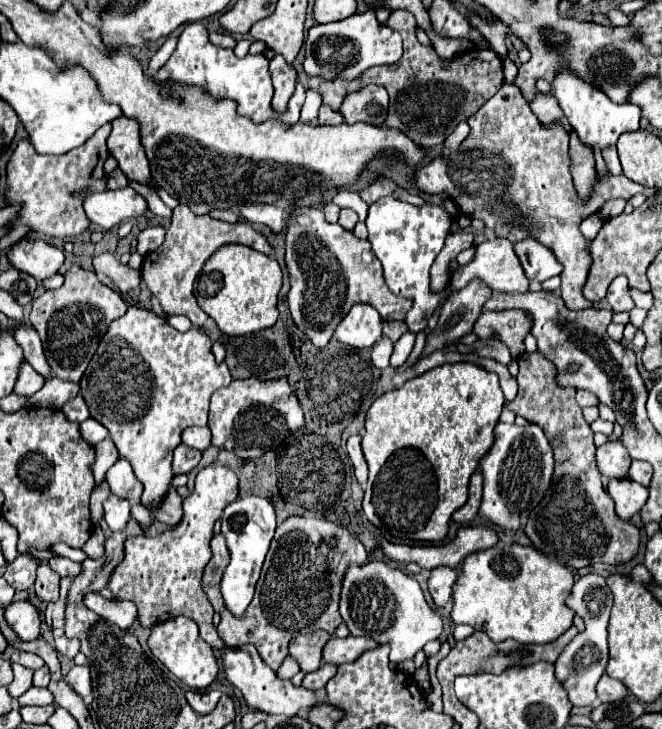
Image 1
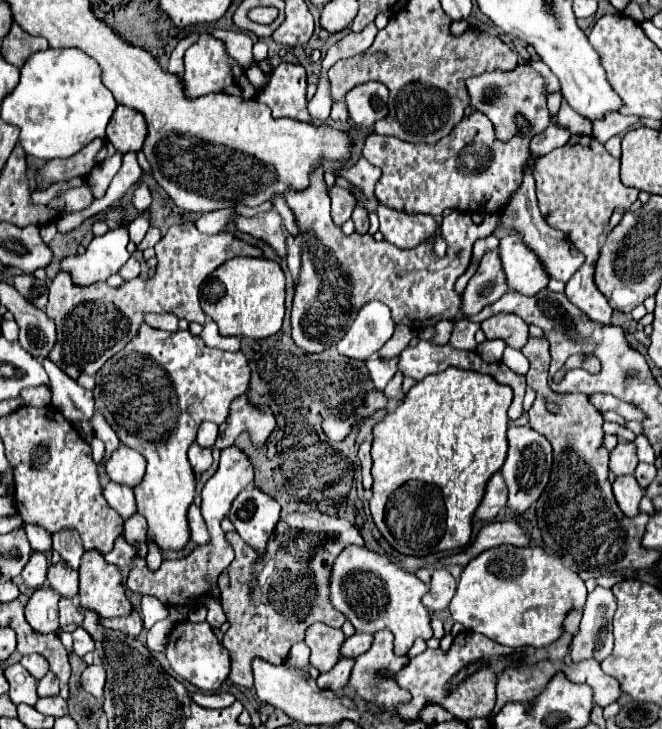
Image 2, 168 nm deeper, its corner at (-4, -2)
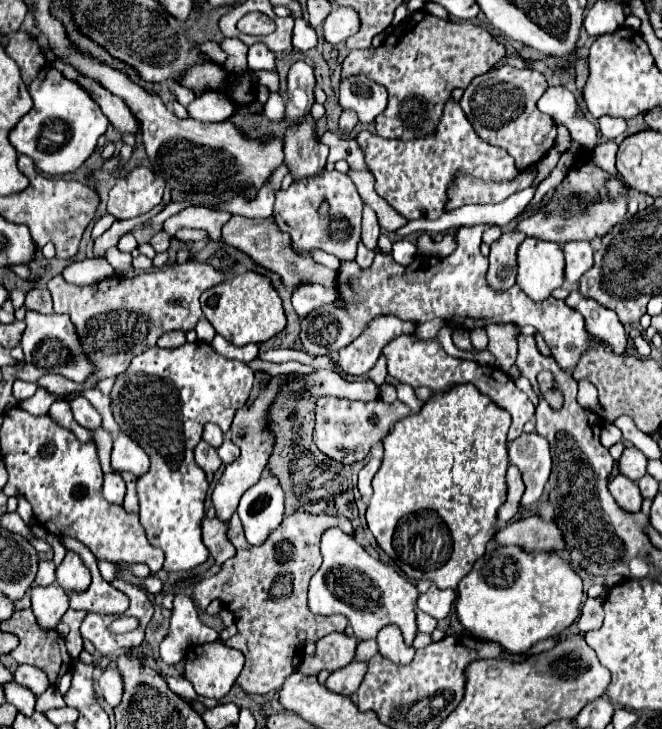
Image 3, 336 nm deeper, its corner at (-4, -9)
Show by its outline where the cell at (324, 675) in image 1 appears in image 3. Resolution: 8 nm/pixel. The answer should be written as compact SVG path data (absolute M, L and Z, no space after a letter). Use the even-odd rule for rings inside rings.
M350 662L346 668L332 672L332 674L328 676L328 680L326 680L326 686L328 686L332 692L350 696L350 694L354 694L354 692L358 690L358 686L362 684L366 668L368 668L366 662Z

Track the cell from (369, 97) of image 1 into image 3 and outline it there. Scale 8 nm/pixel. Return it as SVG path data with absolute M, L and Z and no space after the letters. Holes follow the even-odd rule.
M364 74L344 78L340 82L340 106L350 108L358 114L362 124L374 122L388 104L388 92L384 86L368 80Z

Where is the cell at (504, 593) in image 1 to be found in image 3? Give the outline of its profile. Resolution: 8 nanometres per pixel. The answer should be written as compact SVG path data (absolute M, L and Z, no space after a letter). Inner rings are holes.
M500 546L474 562L472 570L458 584L456 618L478 638L502 644L508 652L526 652L532 644L562 634L580 614L582 578L552 552L524 552L520 546Z

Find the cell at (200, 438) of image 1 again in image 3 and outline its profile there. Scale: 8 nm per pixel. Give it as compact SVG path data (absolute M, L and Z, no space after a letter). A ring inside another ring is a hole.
M206 424L206 428L204 428L204 434L202 434L202 438L210 444L210 446L214 446L214 448L218 448L220 444L222 444L222 430L216 426L216 424Z

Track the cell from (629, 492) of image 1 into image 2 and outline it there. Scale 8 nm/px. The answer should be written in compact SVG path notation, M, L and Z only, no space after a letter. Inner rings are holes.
M624 475L624 477L616 477L614 483L612 483L612 491L614 491L614 497L616 497L616 503L618 507L622 509L624 515L628 517L634 517L640 513L640 501L644 497L638 481L634 475Z

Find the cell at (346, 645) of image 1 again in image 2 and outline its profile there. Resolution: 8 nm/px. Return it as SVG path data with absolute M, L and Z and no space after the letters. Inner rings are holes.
M354 633L352 637L348 637L342 647L340 647L340 655L342 657L350 657L350 659L356 659L358 655L366 653L372 645L372 635L368 633Z

